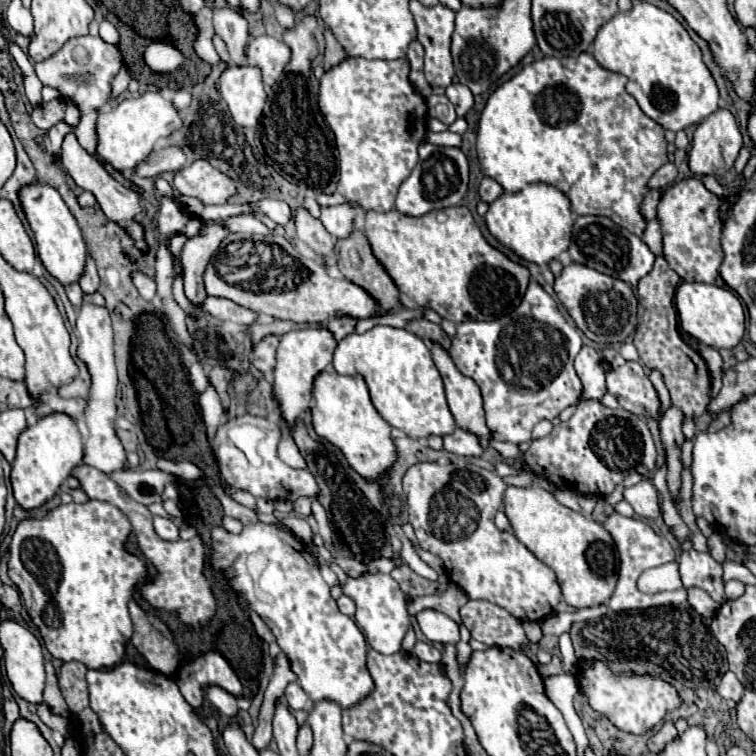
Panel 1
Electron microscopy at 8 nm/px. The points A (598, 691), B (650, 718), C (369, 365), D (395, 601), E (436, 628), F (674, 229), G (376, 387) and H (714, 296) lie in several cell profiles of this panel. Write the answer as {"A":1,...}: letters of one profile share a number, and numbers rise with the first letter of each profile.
{"A":1,"B":1,"C":2,"D":3,"E":4,"F":5,"G":2,"H":6}

